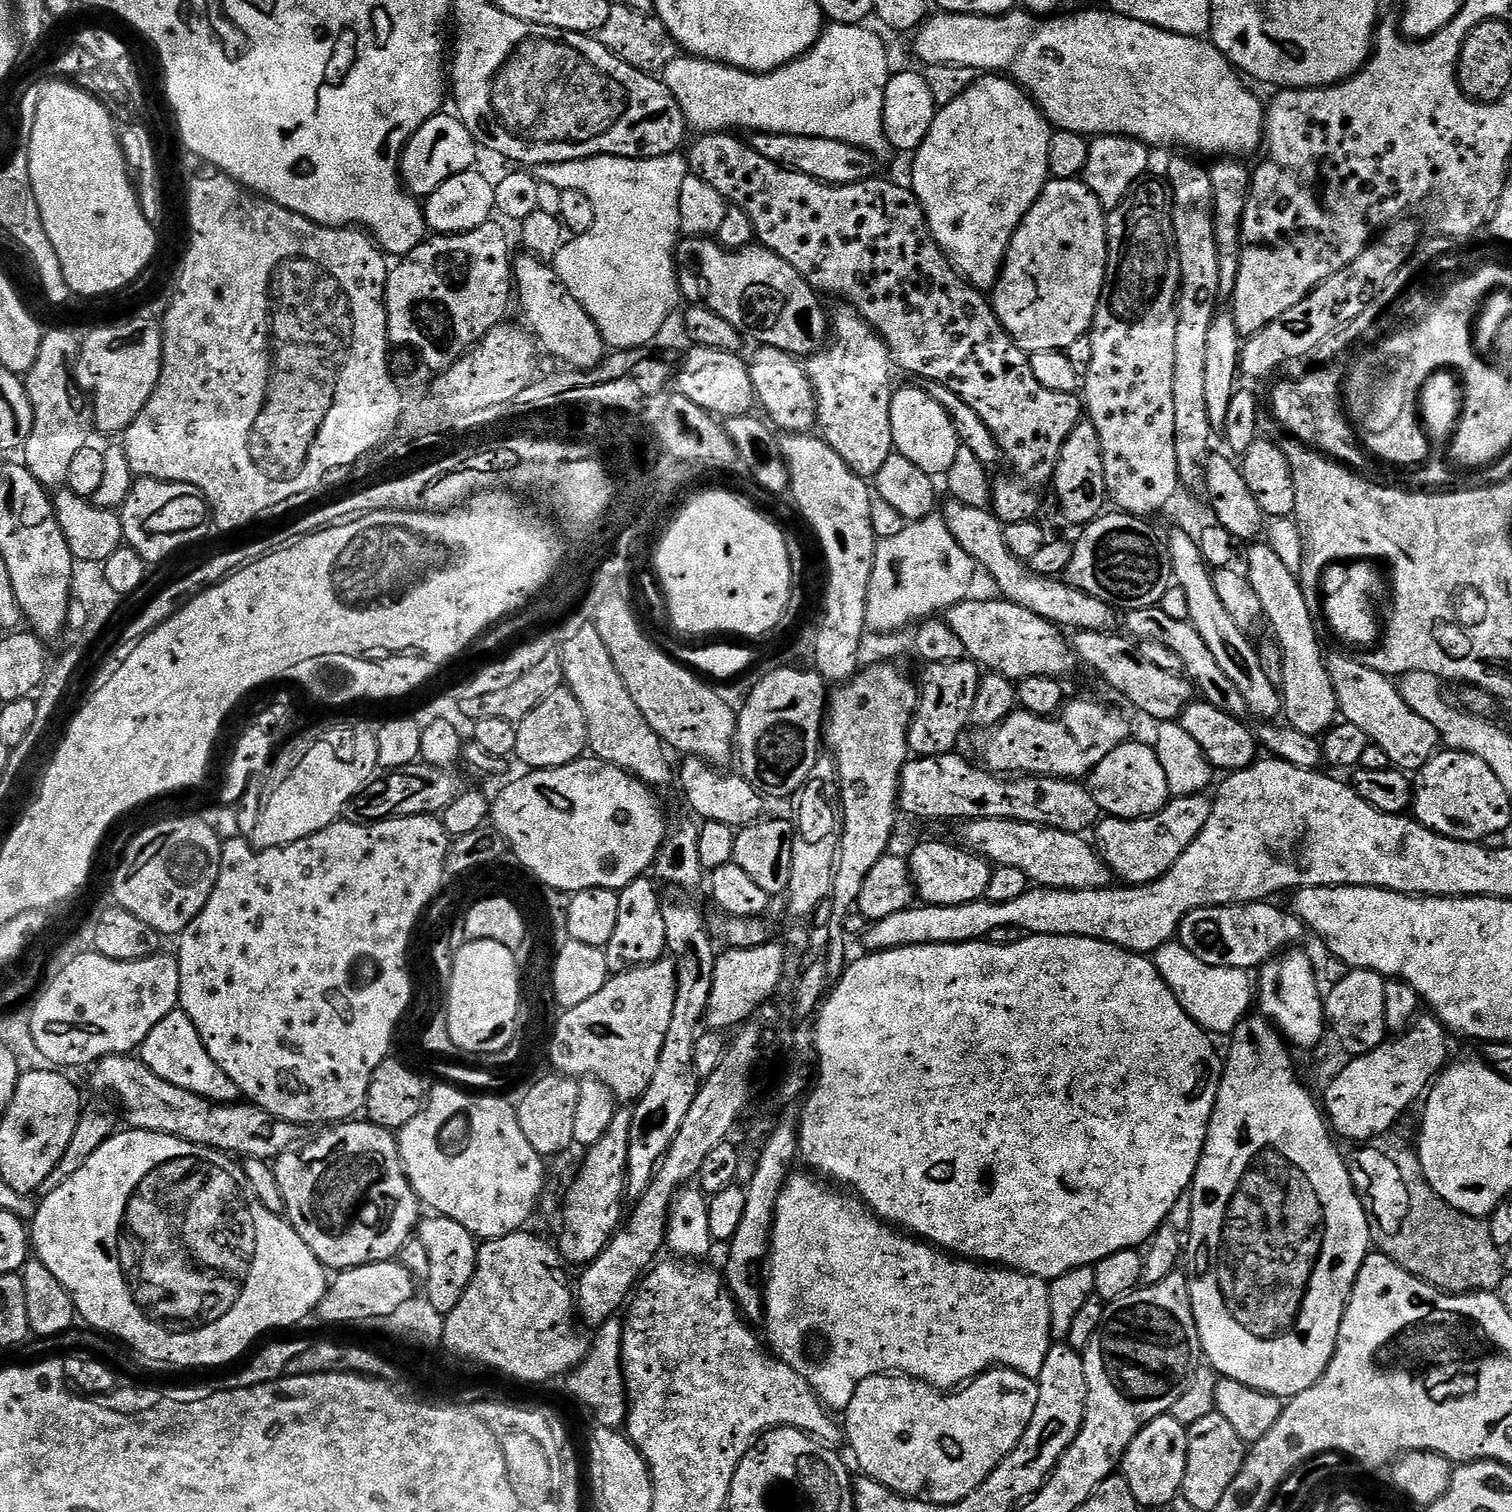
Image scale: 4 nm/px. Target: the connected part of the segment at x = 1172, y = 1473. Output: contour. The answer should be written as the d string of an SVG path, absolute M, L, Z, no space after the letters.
M1170 1414L1154 1418L1136 1435L1134 1442L1126 1450L1122 1461L1122 1475L1130 1482L1134 1498L1141 1509L1167 1509L1176 1497L1181 1495L1186 1474L1186 1450L1188 1449L1188 1430Z

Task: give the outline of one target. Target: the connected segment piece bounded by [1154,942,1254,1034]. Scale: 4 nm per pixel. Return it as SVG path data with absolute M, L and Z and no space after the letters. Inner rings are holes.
M1178 942L1163 944L1154 954L1154 963L1178 998L1182 1010L1186 1010L1186 1014L1190 1014L1190 1018L1194 1018L1194 1022L1198 1022L1209 1034L1235 1032L1241 1020L1249 1015L1251 1008L1248 1007L1251 1004L1253 1007L1254 980L1248 977L1251 975L1243 968L1210 966L1194 958L1194 954L1190 954L1190 950Z

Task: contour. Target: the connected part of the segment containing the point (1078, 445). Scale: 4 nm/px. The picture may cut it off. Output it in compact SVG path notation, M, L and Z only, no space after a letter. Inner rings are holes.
M1081 418L1078 426L1070 430L1070 438L1066 438L1062 454L1058 454L1058 466L1051 483L1056 484L1060 508L1070 523L1083 526L1105 511L1109 499L1106 490L1106 470L1102 466L1102 438L1098 438L1098 430L1094 430L1091 420Z

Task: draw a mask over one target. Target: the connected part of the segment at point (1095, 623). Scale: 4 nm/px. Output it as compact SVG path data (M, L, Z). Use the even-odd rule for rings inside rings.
M953 498L948 502L942 513L944 525L950 530L950 534L954 534L958 546L962 546L966 554L970 554L973 562L983 571L984 568L988 571L989 578L1000 591L997 593L1003 599L1014 602L1066 630L1072 628L1076 632L1105 632L1113 627L1116 614L1111 605L1092 595L1086 595L1084 591L1065 583L1063 579L1039 576L1025 561L1017 558L1010 546L1006 546L1004 530L995 512L988 508L968 508Z

